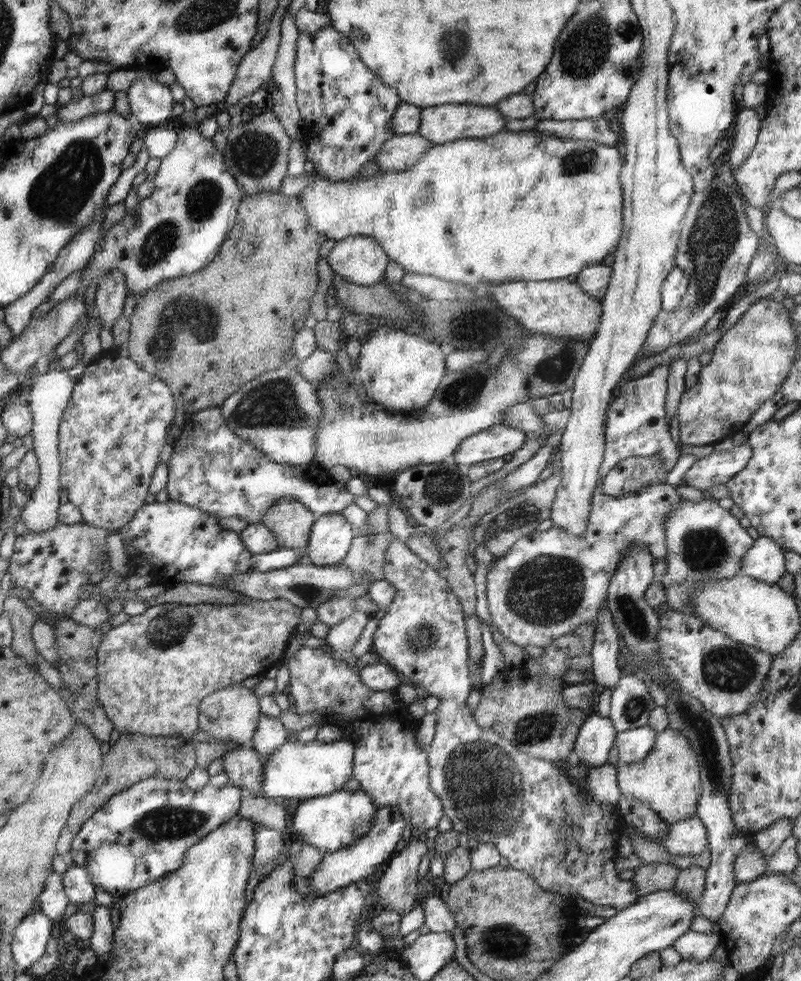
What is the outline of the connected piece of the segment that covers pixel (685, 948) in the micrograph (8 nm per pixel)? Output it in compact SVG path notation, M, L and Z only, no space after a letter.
M690 930L672 946L680 953L682 959L702 962L712 957L720 942L720 935L716 933L702 934Z

